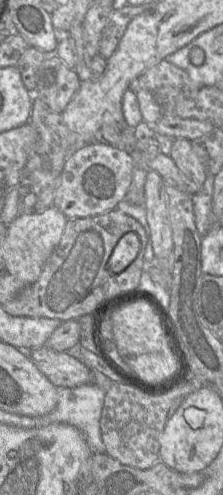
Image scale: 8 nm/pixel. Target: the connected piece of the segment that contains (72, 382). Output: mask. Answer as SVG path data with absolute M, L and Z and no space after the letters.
M42 346L31 349L29 357L57 388L95 383L92 370L68 352Z

